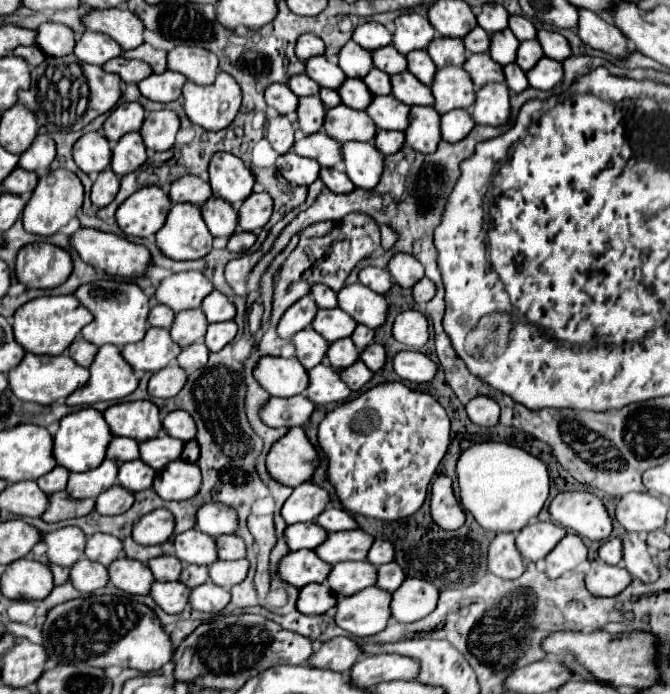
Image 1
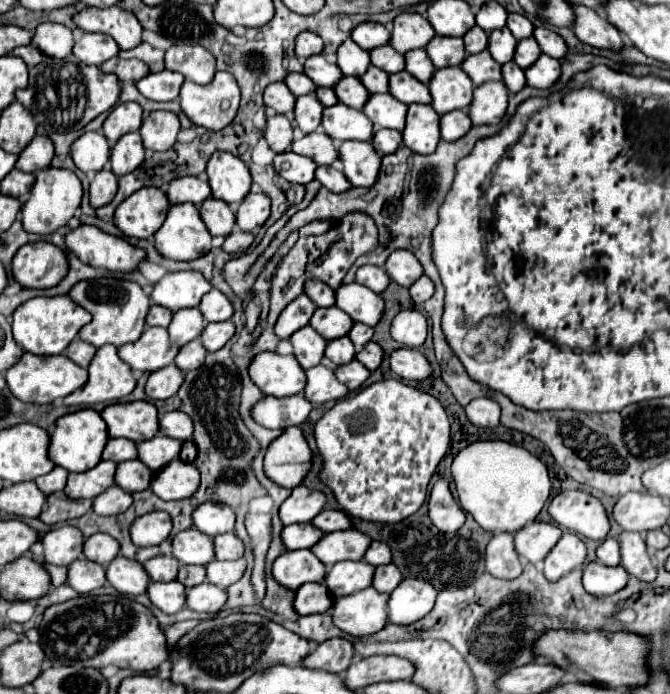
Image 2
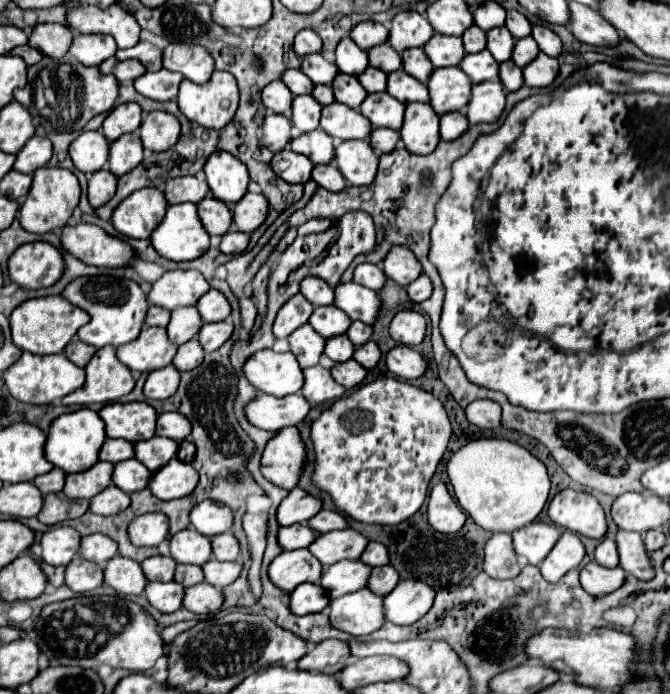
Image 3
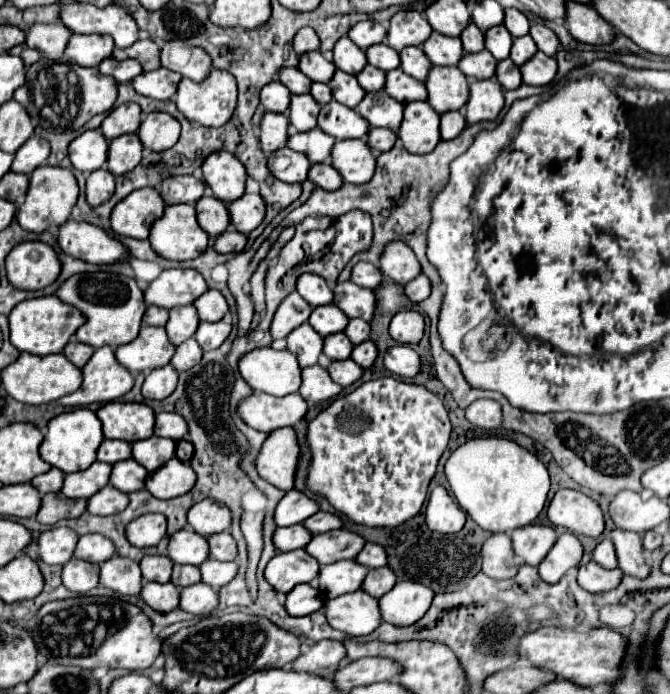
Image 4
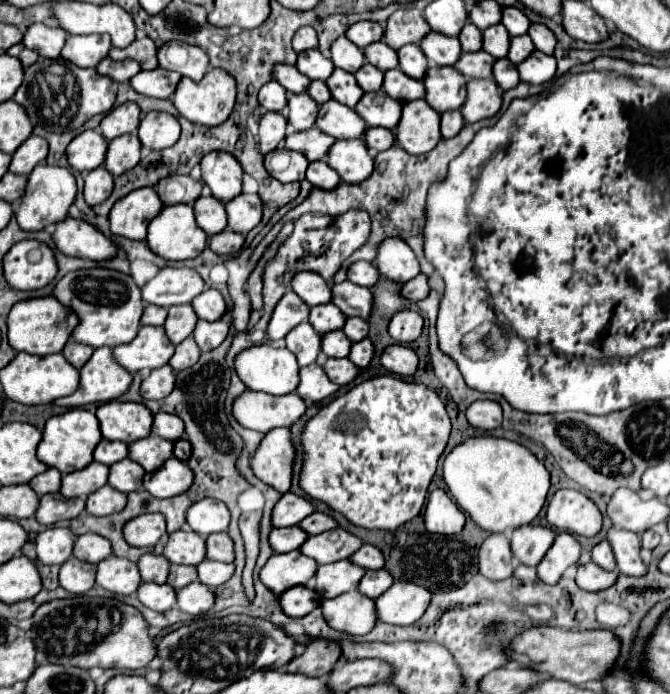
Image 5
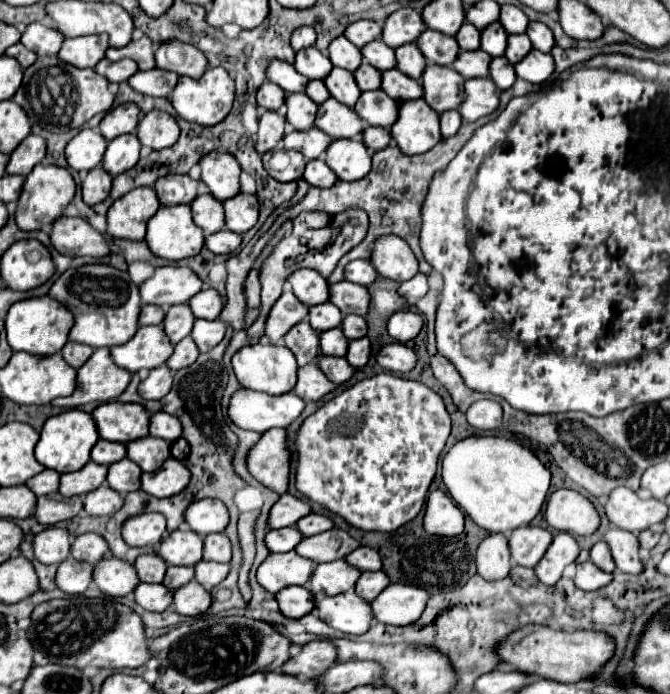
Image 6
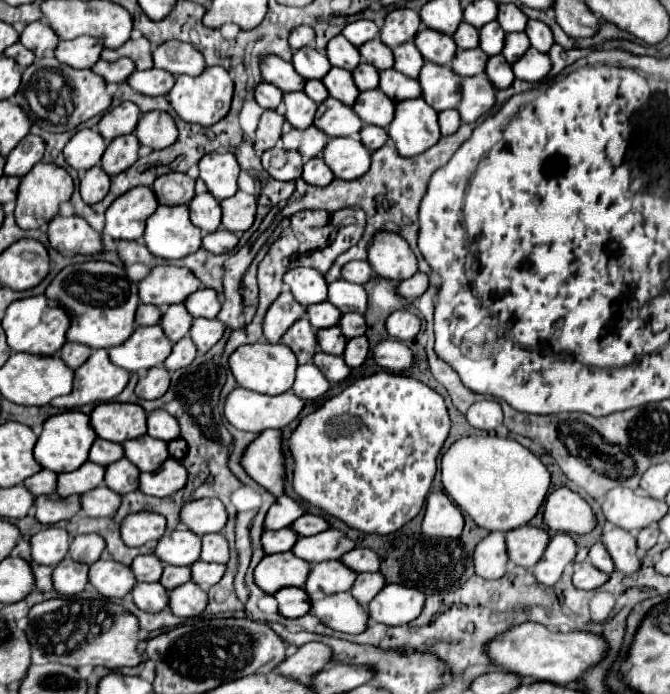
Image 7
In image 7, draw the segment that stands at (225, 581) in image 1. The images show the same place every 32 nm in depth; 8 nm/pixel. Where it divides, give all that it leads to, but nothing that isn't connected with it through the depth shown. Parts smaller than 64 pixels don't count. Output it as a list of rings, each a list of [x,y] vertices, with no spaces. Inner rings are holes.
[[[214,562],[192,564],[192,580],[202,590],[210,590],[214,584],[218,584],[222,580],[224,572],[226,572],[226,564],[214,564]]]

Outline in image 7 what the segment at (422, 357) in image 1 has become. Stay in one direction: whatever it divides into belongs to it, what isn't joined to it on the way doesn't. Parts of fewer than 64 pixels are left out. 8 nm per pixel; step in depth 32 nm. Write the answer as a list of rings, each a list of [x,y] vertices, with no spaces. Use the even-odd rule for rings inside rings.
[[[390,338],[376,344],[374,360],[378,366],[390,372],[406,372],[414,364],[414,354],[404,342]]]

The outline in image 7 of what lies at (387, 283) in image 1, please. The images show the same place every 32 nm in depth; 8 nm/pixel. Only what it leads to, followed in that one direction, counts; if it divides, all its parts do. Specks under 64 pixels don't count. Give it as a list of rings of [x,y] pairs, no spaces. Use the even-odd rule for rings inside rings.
[[[366,260],[348,262],[342,268],[342,278],[348,280],[348,282],[354,282],[354,284],[366,284],[372,278],[372,274],[374,274],[374,270]]]

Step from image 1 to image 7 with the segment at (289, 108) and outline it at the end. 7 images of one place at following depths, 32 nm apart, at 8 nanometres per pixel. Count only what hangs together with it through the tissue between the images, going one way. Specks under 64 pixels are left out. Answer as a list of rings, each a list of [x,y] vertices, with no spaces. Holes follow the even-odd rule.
[[[262,82],[256,88],[256,102],[268,110],[276,110],[278,104],[282,102],[282,96],[284,96],[284,92],[280,88],[276,88],[274,84],[268,84],[268,82]]]

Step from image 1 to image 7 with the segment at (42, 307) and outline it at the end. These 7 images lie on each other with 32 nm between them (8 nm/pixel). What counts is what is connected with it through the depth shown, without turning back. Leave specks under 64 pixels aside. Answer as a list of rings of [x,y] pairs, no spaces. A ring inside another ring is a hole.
[[[32,296],[12,302],[6,310],[2,326],[8,336],[8,346],[14,352],[52,356],[66,342],[66,330],[70,328],[70,314],[56,300],[48,300],[46,296]]]

